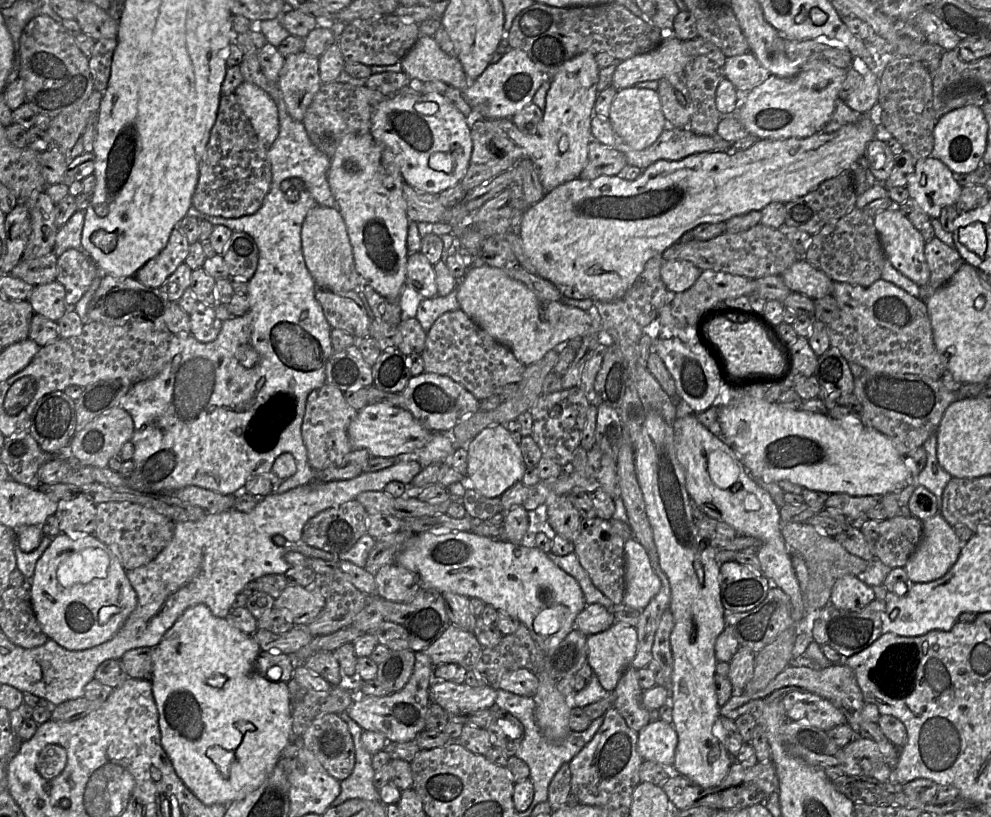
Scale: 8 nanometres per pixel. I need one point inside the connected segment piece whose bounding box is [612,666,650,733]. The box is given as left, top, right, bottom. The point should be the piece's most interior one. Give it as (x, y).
(627, 695)

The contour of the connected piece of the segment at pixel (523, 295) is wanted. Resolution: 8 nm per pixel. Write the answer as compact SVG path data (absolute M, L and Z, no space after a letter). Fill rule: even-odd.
M487 264L469 268L458 283L457 300L460 309L495 341L508 347L525 366L539 361L561 342L603 331L595 307L585 311L561 302L542 302L523 283Z

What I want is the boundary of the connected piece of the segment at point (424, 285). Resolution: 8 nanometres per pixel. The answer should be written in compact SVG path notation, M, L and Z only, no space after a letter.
M420 252L409 254L405 285L426 299L438 296L434 265Z

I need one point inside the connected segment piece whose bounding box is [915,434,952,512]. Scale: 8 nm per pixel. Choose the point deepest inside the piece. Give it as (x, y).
(933, 476)

